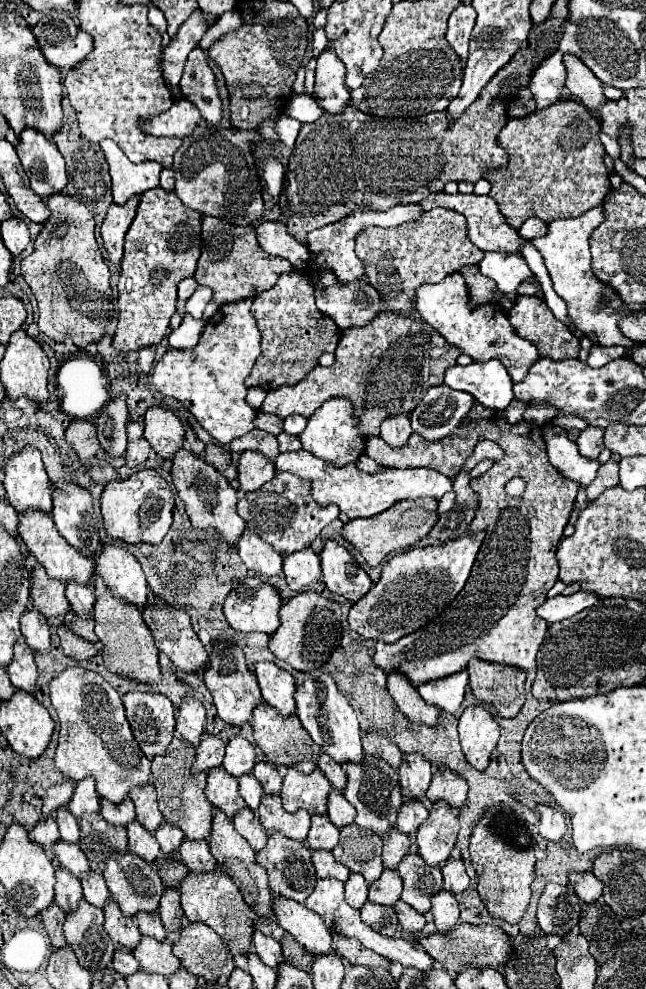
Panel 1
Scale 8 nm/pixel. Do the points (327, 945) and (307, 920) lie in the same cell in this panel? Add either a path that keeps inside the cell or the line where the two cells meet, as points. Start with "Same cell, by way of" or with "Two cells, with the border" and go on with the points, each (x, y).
Same cell, by way of (312, 935)

